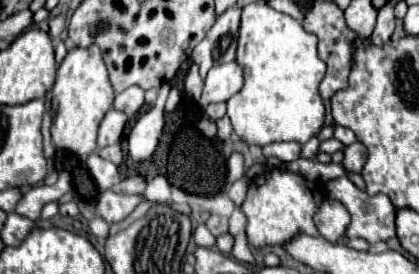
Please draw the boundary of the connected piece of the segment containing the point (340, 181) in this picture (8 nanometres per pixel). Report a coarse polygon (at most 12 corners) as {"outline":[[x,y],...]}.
{"outline":[[347,177],[327,183],[327,195],[351,215],[345,237],[371,245],[395,237],[395,207]]}

